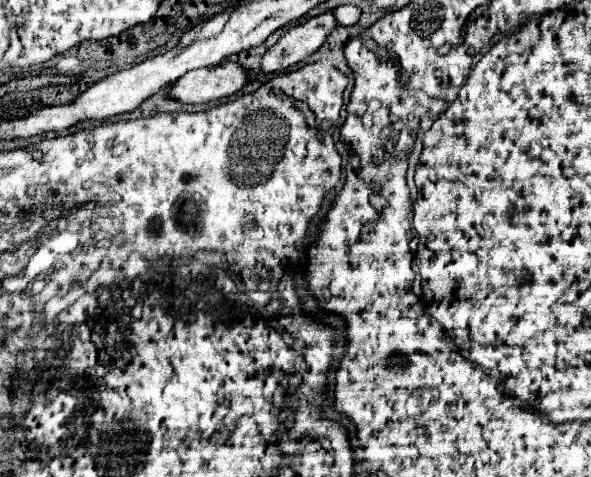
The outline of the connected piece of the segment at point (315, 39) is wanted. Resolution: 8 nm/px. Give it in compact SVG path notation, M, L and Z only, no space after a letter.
M324 12L320 16L306 20L304 24L296 24L288 28L284 36L264 54L260 62L260 70L264 74L272 74L298 64L300 60L308 58L322 46L322 42L326 40L326 36L334 26L336 20L332 12Z

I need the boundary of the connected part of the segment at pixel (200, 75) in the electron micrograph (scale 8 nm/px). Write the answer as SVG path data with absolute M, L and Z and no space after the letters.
M220 62L210 68L186 72L168 88L168 98L182 104L200 104L240 92L246 86L246 72L236 62Z

